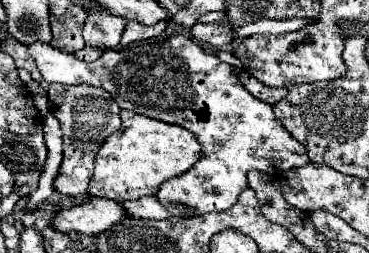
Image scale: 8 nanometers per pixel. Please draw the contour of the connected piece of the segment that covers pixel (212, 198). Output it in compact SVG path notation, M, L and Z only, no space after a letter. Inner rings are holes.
M176 33L166 39L142 41L124 51L110 49L92 63L44 43L32 43L28 49L44 81L102 87L122 109L180 125L198 139L202 145L200 161L196 161L188 173L160 185L158 197L162 205L184 203L192 207L196 215L226 211L238 201L240 193L248 189L246 175L250 169L272 175L308 163L308 149L276 121L272 105L252 97L244 85L240 85L232 65L222 63L216 55L204 53L200 45L186 35Z

